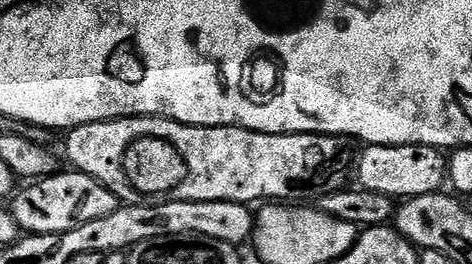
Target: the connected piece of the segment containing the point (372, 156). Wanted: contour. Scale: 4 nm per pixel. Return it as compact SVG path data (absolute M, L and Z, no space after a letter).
M422 143L400 145L399 147L379 147L366 145L361 148L362 156L357 156L357 186L364 191L384 193L398 201L415 199L421 195L433 195L443 190L448 179L448 159L439 148L425 147Z

